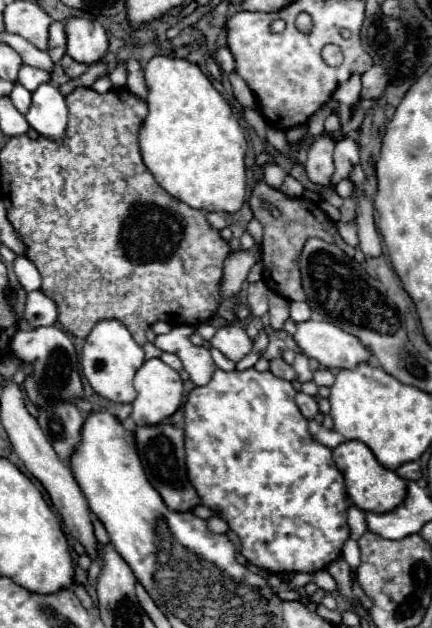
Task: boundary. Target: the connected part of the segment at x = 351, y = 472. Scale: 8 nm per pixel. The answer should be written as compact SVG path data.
M345 441L339 447L335 447L333 461L335 461L337 469L343 471L349 501L353 505L357 505L359 509L373 511L373 513L387 513L387 511L395 509L405 499L405 491L407 491L405 479L401 479L395 471L385 469L375 459L371 449L367 445L363 445L361 441Z

